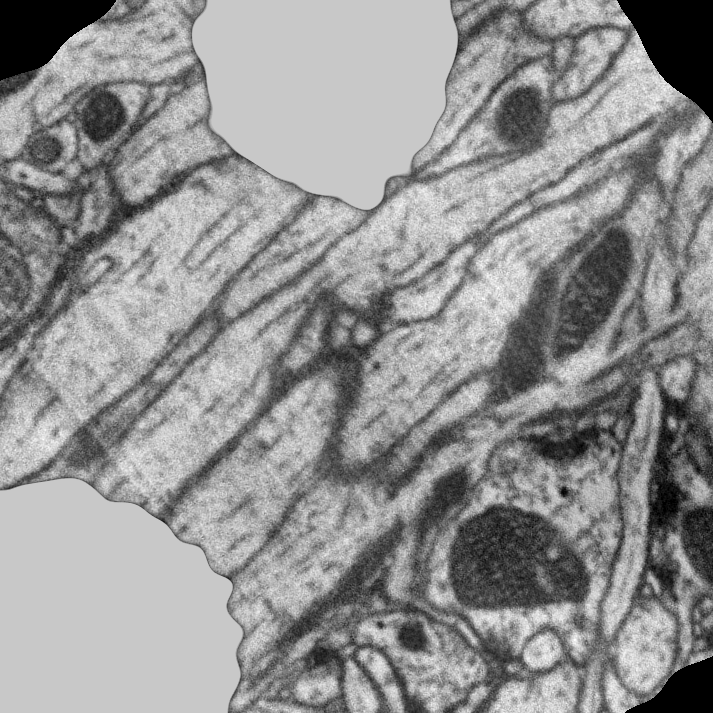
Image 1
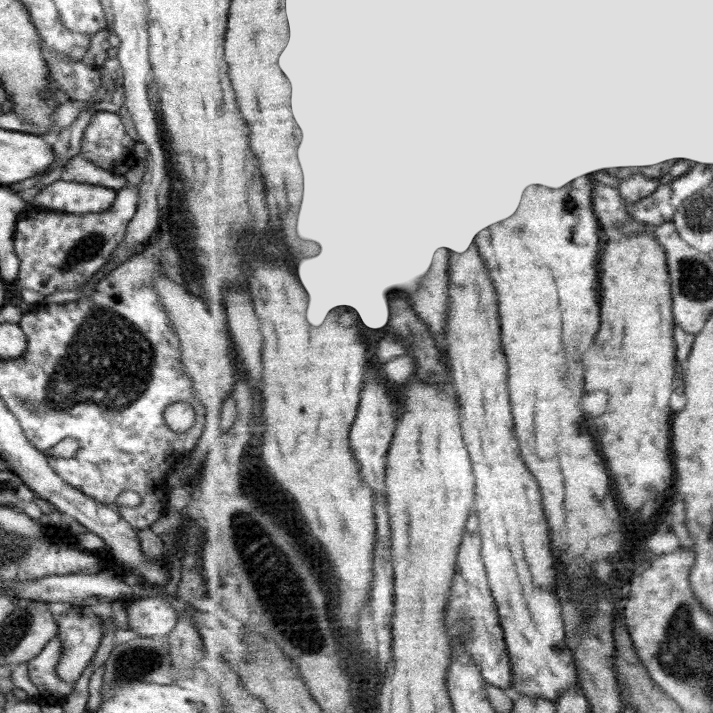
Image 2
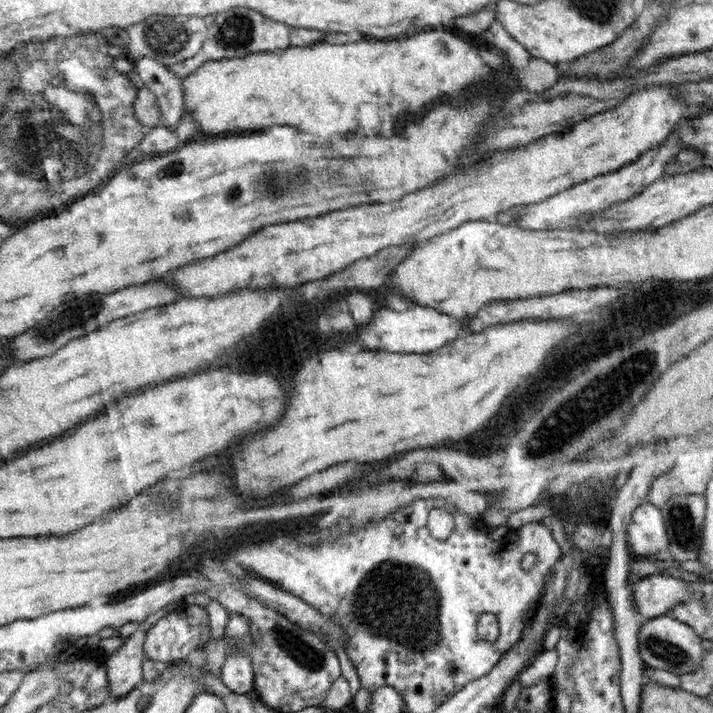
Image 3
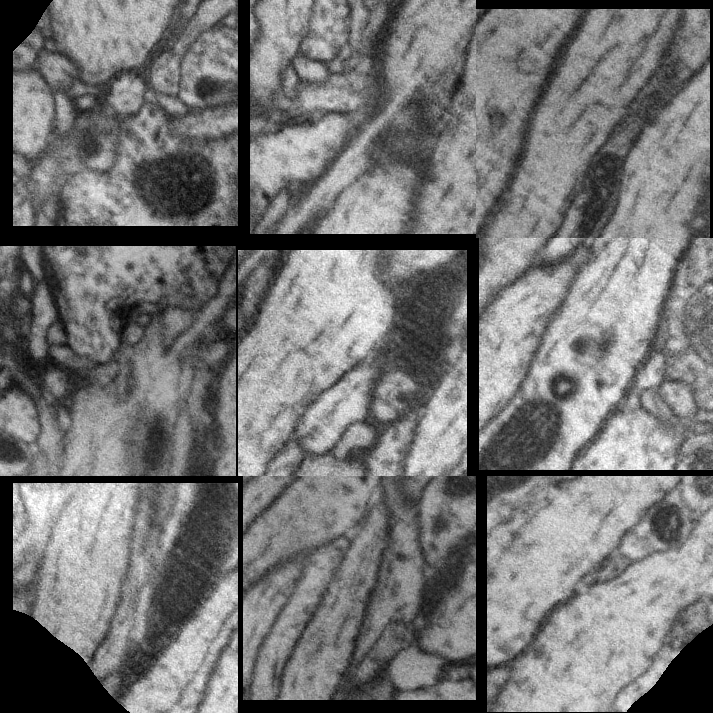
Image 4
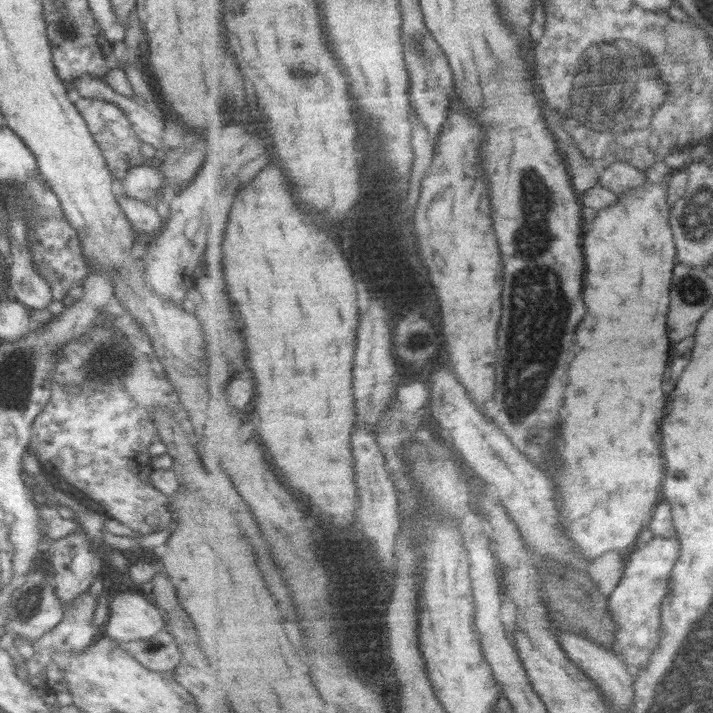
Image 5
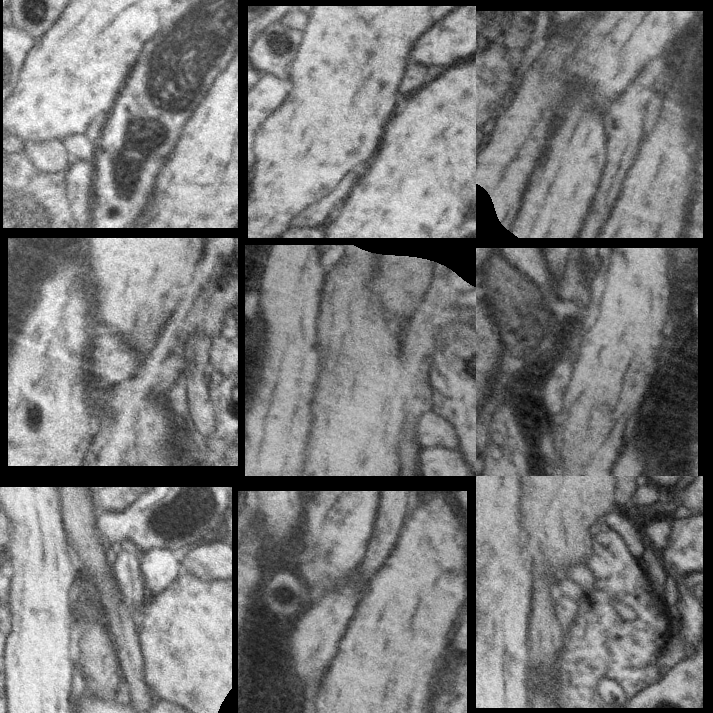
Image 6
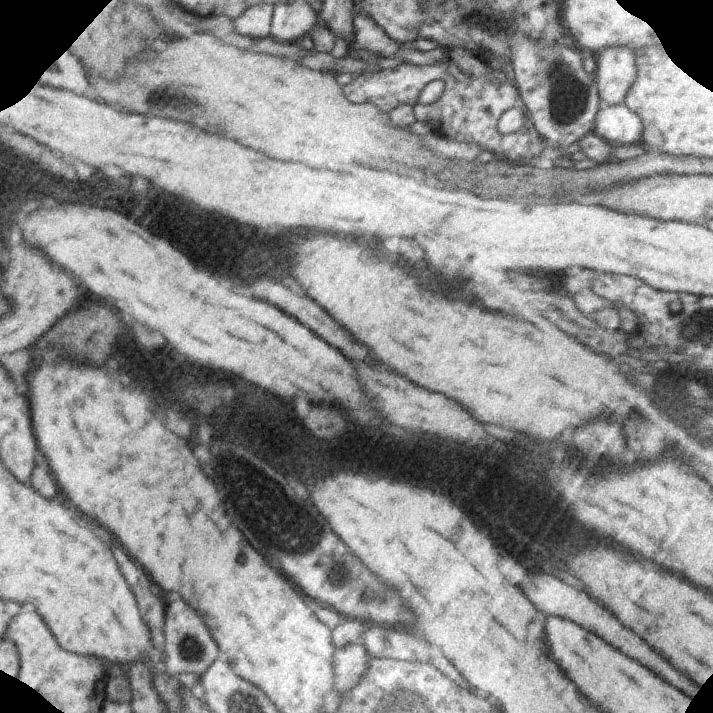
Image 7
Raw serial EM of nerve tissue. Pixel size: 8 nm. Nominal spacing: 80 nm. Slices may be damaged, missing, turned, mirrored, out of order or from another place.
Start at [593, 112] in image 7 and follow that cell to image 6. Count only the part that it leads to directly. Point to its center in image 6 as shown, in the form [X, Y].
[179, 508]

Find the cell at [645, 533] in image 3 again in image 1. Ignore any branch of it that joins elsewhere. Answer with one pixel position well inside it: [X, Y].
[677, 377]

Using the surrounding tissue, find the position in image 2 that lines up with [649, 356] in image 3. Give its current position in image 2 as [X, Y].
[316, 646]

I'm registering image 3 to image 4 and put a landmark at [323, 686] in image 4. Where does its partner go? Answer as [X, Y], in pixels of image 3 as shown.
[609, 122]

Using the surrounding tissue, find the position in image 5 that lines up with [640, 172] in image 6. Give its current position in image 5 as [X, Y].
[387, 25]

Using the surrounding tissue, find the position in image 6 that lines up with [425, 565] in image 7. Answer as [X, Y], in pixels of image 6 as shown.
[169, 219]

